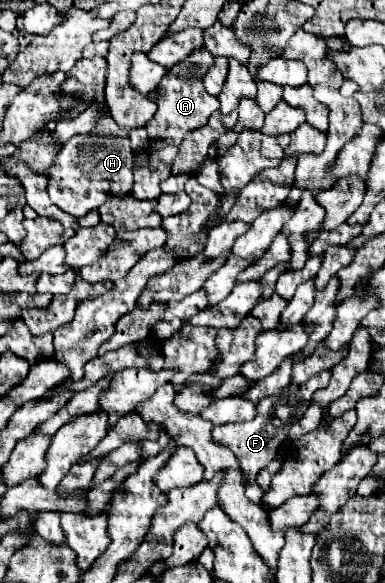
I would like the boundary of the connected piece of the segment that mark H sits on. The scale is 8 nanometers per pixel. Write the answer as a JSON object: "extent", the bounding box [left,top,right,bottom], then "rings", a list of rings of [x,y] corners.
{"extent":[45,135,133,217],"rings":[[[77,135],[57,153],[45,173],[51,203],[75,217],[99,209],[109,197],[125,197],[133,187],[133,149],[127,137]]]}

